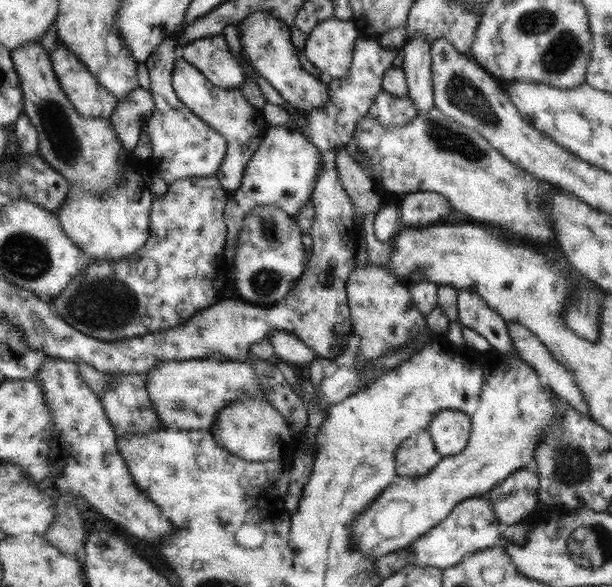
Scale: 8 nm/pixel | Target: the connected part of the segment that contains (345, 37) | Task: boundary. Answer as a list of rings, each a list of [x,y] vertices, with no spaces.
[[[326,19],[308,33],[305,58],[319,70],[322,78],[345,78],[352,65],[358,37],[358,27],[352,20]]]

